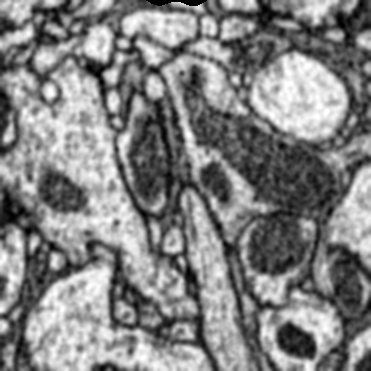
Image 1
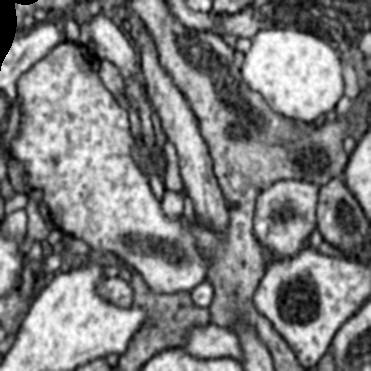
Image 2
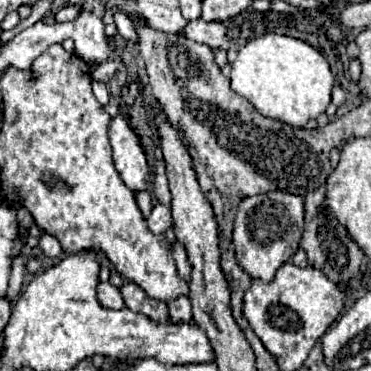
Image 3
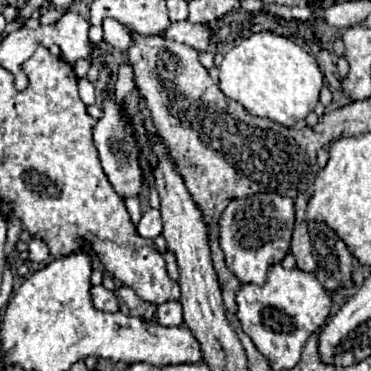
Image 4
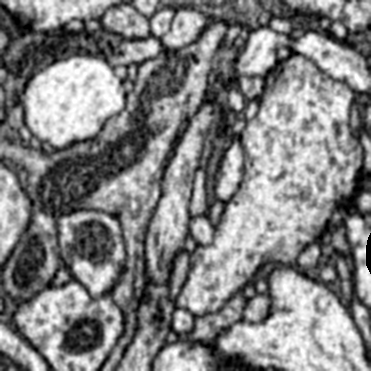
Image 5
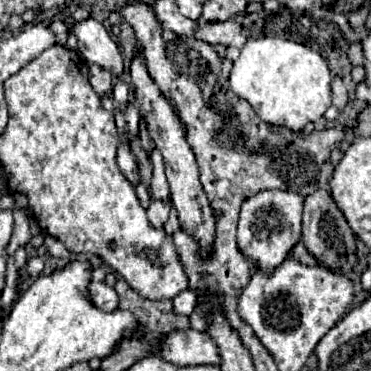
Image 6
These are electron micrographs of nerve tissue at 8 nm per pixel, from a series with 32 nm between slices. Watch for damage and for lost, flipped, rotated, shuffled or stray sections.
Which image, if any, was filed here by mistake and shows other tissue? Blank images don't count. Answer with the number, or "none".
none

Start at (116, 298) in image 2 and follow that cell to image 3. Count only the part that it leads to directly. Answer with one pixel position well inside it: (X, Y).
(110, 298)

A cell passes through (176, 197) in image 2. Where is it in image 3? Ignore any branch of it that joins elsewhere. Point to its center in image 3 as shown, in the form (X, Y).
(161, 217)

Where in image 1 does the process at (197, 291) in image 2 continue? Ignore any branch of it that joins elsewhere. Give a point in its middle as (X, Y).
(180, 330)

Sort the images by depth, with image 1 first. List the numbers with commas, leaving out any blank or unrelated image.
1, 4, 3, 5, 6, 2

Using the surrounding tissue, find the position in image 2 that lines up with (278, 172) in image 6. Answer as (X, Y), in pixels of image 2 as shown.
(292, 163)

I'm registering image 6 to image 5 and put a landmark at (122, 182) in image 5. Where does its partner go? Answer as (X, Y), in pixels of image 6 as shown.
(236, 164)

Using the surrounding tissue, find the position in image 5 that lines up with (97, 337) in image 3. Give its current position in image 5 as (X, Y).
(268, 348)

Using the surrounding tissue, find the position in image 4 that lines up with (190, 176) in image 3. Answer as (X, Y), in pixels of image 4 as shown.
(179, 178)

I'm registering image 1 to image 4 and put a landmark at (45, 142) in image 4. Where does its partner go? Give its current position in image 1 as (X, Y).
(70, 153)

